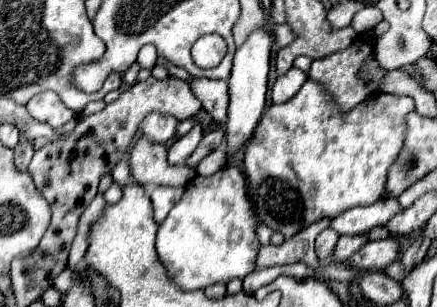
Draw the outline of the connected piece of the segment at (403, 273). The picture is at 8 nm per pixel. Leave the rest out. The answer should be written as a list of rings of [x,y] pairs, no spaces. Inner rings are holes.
[[[399,260],[395,261],[382,271],[398,282],[402,282],[403,279],[408,275],[408,272],[402,267]]]

